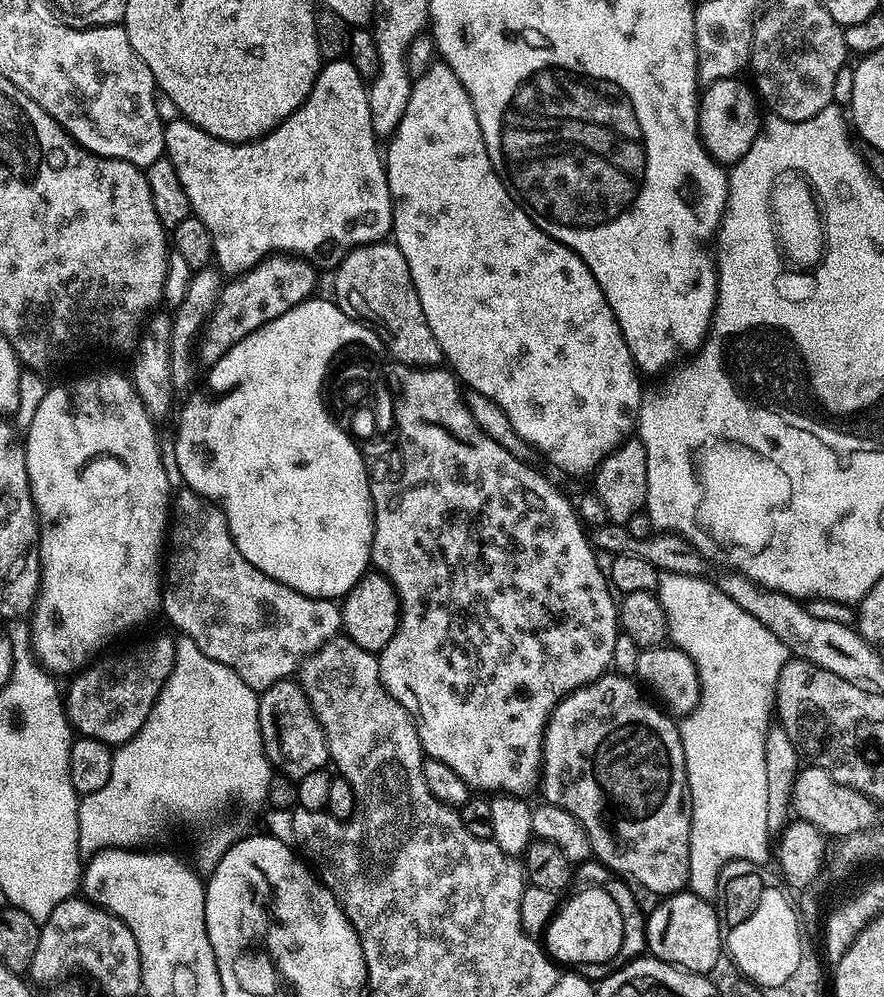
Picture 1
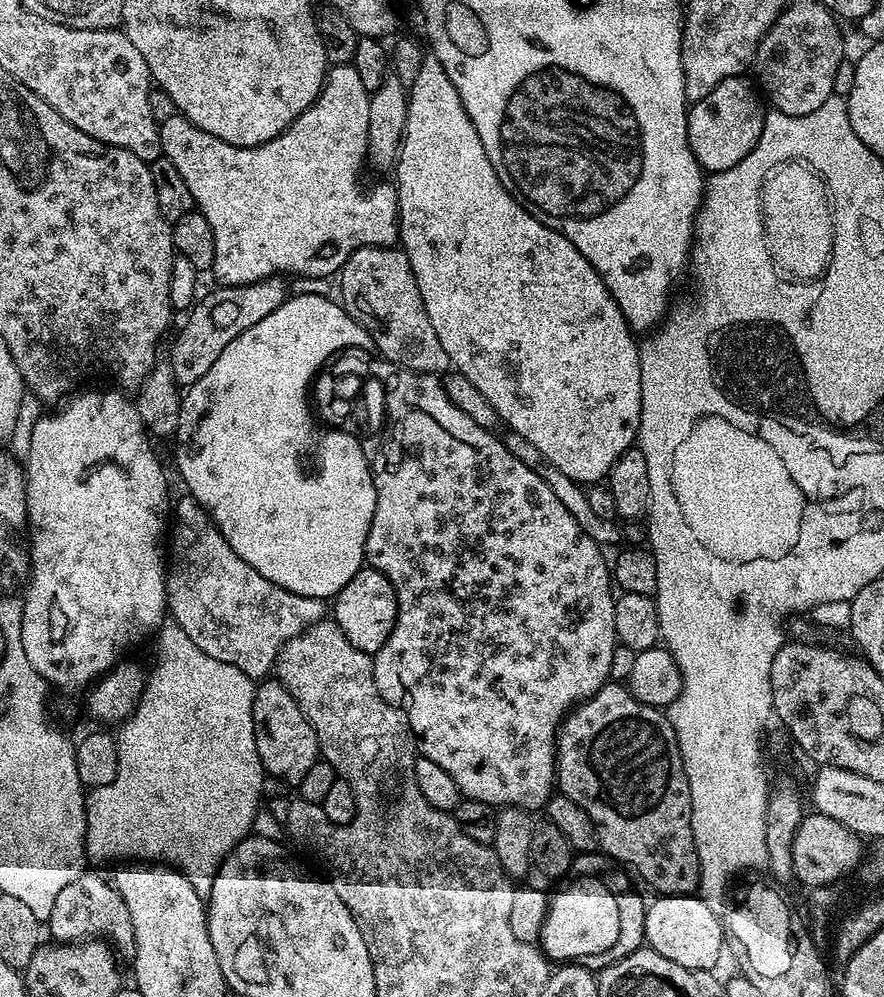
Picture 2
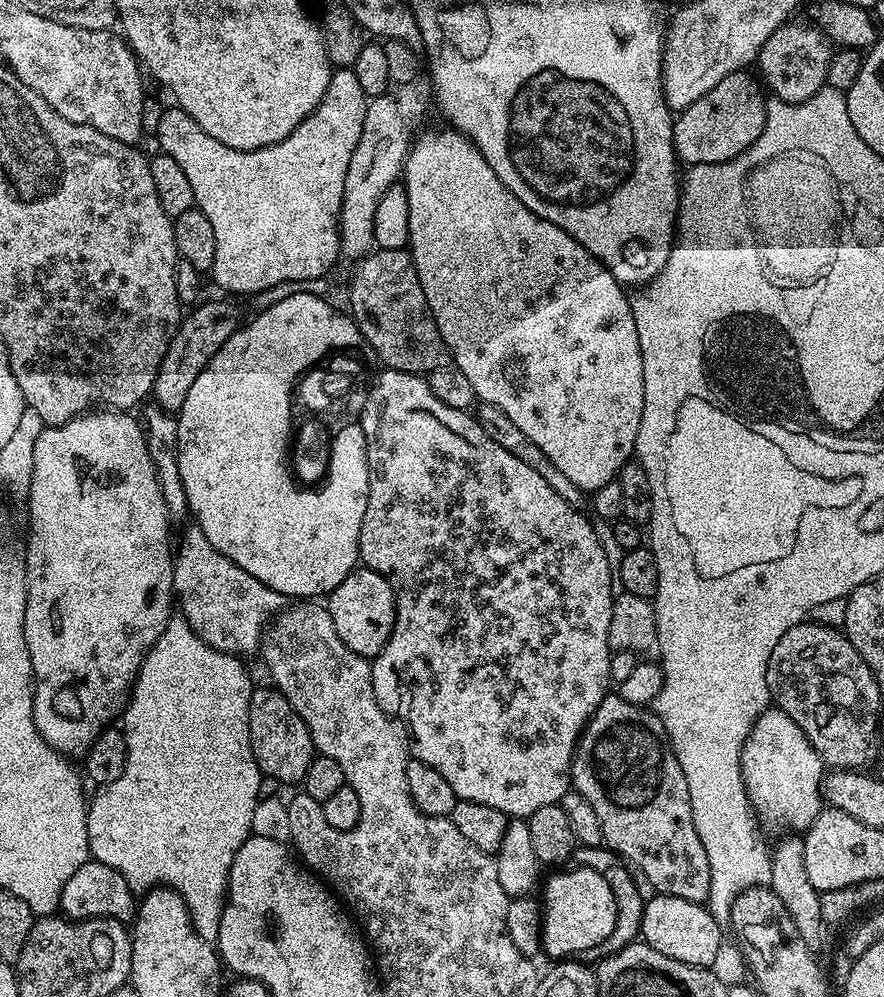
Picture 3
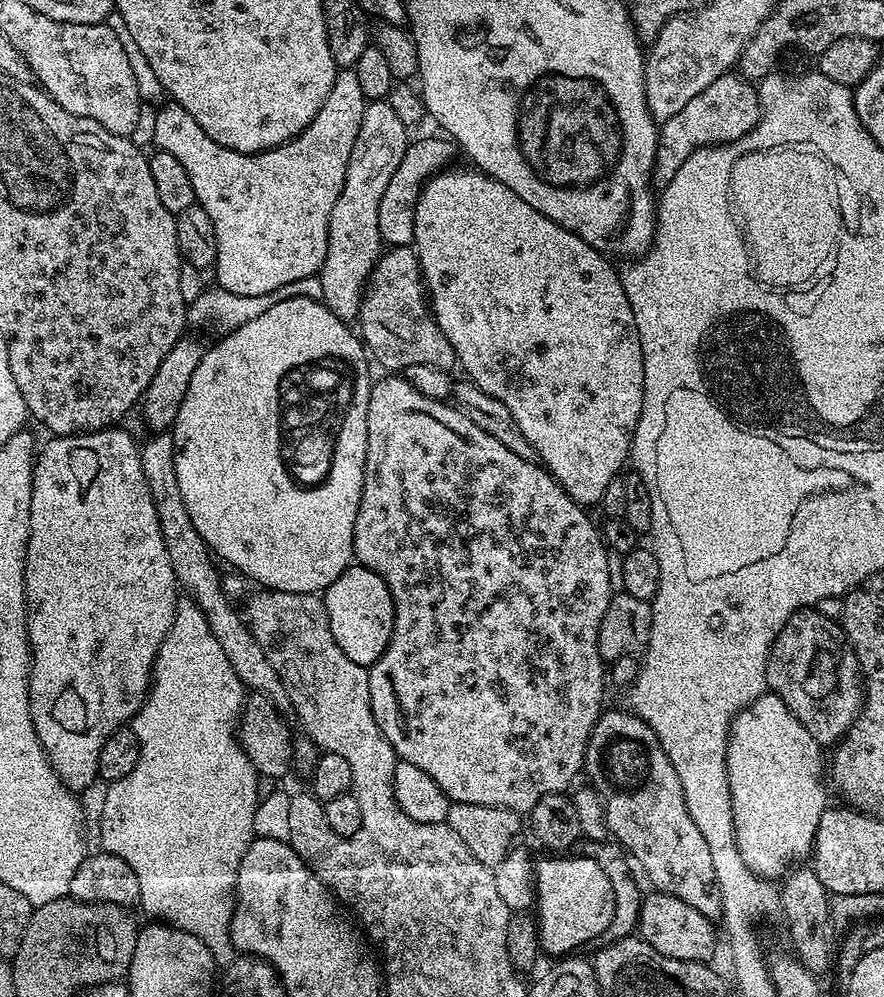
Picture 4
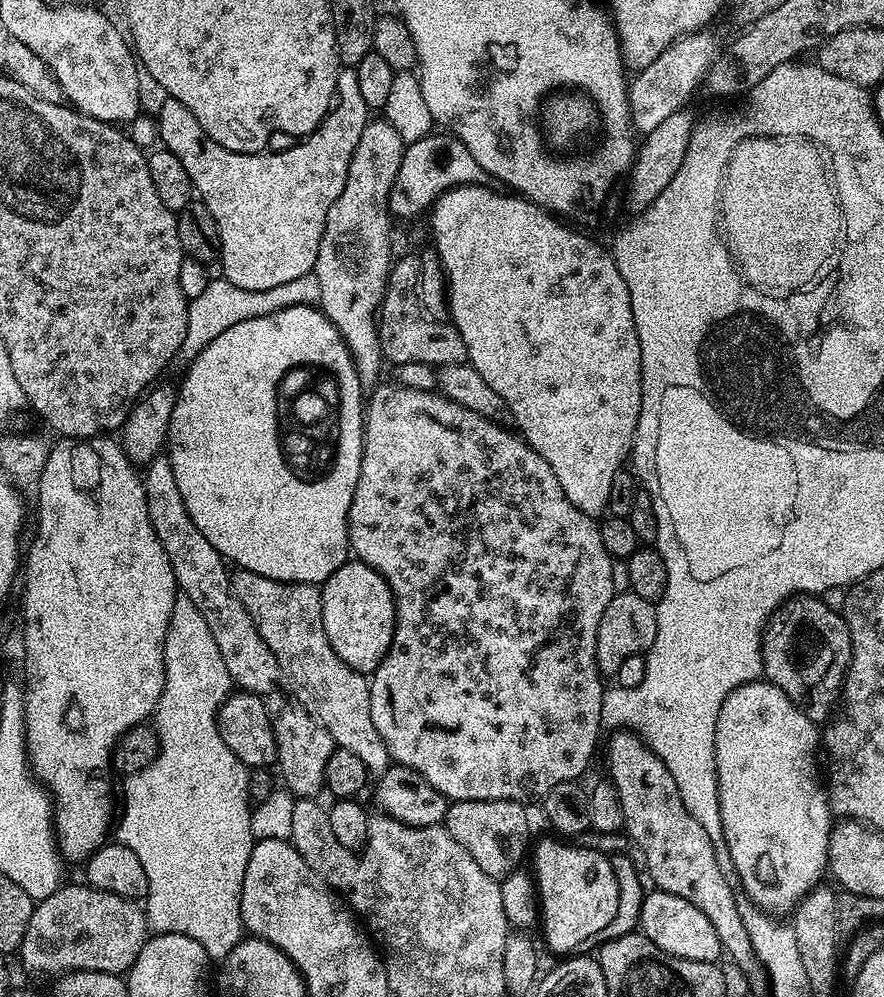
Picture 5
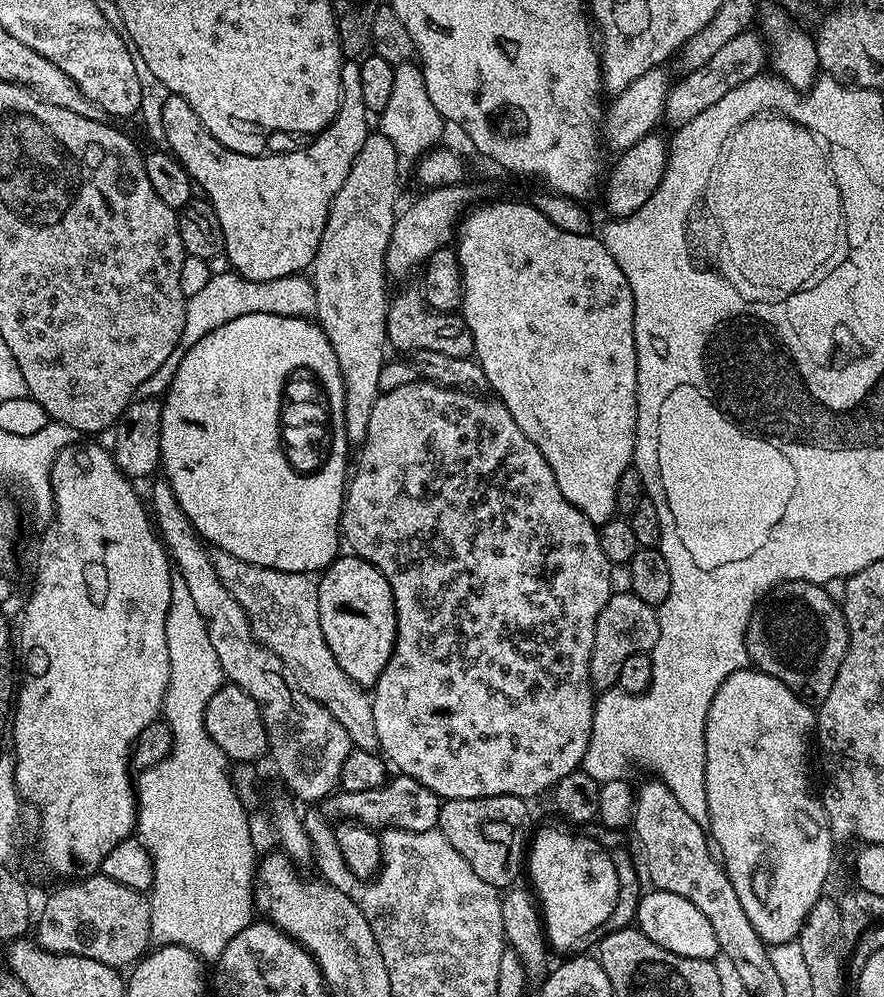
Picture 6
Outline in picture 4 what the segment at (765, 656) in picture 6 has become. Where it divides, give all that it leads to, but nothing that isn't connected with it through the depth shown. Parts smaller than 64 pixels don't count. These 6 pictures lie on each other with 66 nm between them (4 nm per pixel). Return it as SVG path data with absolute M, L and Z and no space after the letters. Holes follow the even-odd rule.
M801 608L782 626L771 645L766 666L767 691L782 698L822 746L835 746L848 735L864 706L864 681L860 663L843 627L816 611Z

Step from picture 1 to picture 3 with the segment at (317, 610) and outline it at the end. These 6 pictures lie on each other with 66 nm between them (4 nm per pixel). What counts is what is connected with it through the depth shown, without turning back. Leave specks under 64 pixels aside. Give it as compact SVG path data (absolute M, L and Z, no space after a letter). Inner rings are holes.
M194 522L189 523L184 533L180 536L180 545L177 543L174 548L174 563L172 565L172 590L175 599L178 601L179 611L184 620L211 648L219 652L226 652L230 656L245 658L252 651L261 647L264 638L264 629L270 621L285 607L286 598L282 593L275 592L270 586L258 582L254 574L246 574L242 566L230 562L214 546L210 546L210 538L202 534L202 530Z

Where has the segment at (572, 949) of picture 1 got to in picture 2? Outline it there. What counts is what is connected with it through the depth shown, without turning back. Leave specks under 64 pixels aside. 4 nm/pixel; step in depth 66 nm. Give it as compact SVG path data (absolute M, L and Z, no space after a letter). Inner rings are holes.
M584 878L576 883L580 884L572 884L557 896L553 895L548 906L540 944L552 962L579 962L586 954L605 952L618 942L620 919L614 893L595 878Z

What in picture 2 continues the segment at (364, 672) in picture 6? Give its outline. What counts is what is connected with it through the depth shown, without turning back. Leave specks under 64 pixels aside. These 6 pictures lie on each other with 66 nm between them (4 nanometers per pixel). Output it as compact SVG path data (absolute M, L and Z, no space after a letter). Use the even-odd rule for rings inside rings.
M367 566L360 568L358 574L354 574L354 578L350 578L350 582L346 582L346 586L336 593L334 603L336 605L330 608L331 615L342 634L346 634L350 646L374 654L384 645L386 638L390 638L396 625L398 602L394 586L390 586L390 582L378 570Z

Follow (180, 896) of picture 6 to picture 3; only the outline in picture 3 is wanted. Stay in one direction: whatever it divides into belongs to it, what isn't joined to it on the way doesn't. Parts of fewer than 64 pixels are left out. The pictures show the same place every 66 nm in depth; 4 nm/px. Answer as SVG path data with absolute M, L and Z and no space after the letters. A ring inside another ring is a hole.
M173 614L166 622L166 630L154 642L152 649L144 656L136 682L132 685L130 699L122 713L122 731L126 742L126 762L122 774L114 782L103 785L96 797L91 797L88 804L88 850L91 859L106 866L112 866L128 880L132 890L151 890L161 886L173 888L186 902L188 914L192 917L192 925L202 939L214 942L218 938L218 926L222 922L222 910L228 890L228 875L230 866L238 854L238 850L246 841L252 831L254 806L262 795L260 780L262 773L258 762L254 758L254 750L250 742L250 698L254 681L248 677L237 657L226 652L219 652L211 648L198 634L194 634L192 627L184 620L183 615Z

